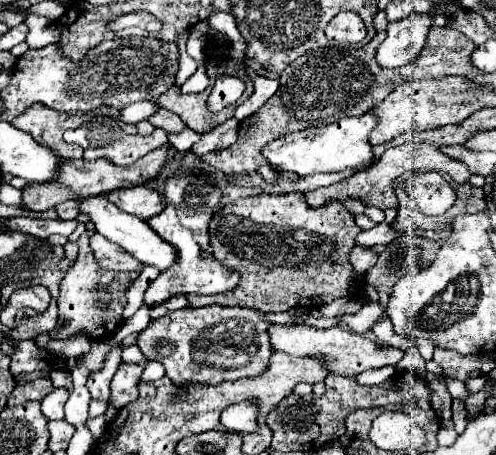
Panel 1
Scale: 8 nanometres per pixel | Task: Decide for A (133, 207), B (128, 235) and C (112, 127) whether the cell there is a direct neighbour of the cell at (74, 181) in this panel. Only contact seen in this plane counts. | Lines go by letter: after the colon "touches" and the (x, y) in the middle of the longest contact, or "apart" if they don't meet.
A: touches (124, 188)
B: touches (91, 196)
C: touches (123, 164)

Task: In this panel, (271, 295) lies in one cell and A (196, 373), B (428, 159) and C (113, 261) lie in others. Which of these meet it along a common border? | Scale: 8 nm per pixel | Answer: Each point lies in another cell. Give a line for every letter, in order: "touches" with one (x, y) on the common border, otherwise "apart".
A: touches (229, 306)
B: touches (322, 204)
C: apart

